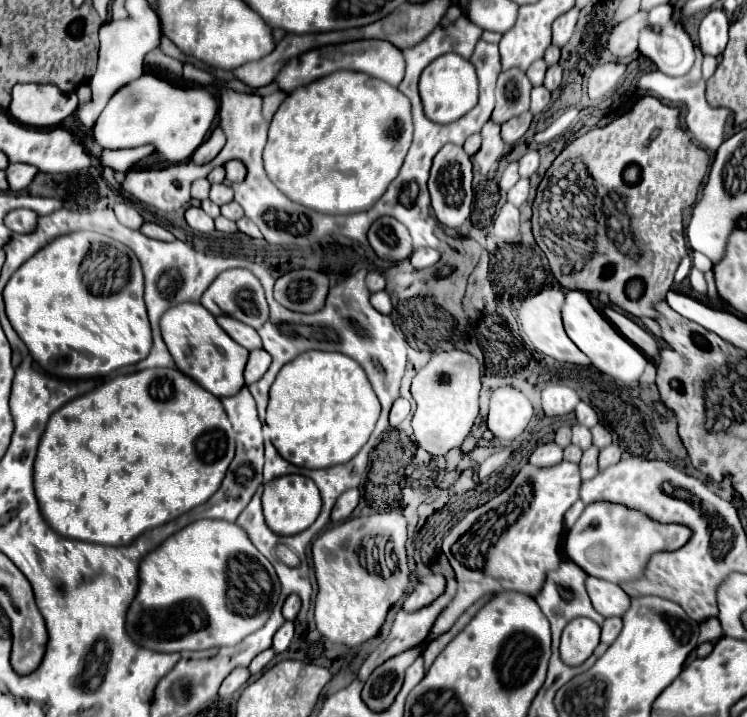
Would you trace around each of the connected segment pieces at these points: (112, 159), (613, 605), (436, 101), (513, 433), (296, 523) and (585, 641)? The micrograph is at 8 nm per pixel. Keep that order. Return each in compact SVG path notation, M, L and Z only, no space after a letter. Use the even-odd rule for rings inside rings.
M138 146L138 148L126 148L126 150L102 150L100 164L106 168L112 168L114 172L130 172L132 166L136 166L140 160L154 154L154 146Z
M590 576L586 580L586 590L596 612L600 612L606 618L622 616L630 606L630 596L618 584Z
M442 54L434 62L430 62L418 82L420 100L424 106L424 114L428 120L436 124L450 124L462 118L476 102L478 102L478 78L474 66L458 54Z
M512 386L498 388L490 396L488 430L500 440L514 440L524 432L532 414L532 404L520 390Z
M280 476L264 484L262 492L262 508L264 508L264 518L266 524L272 532L282 534L282 536L292 536L296 532L306 530L308 526L314 524L314 520L320 514L320 492L316 484L306 478L306 476Z
M574 618L566 624L560 642L560 658L568 666L580 666L600 642L600 626L588 618Z

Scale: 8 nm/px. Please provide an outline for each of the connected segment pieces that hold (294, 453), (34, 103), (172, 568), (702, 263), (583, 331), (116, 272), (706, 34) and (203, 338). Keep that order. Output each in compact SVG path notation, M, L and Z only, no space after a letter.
M312 350L288 362L270 388L266 426L274 448L294 466L330 468L344 464L368 442L380 402L360 364L340 352Z
M18 84L12 90L10 114L26 124L36 128L48 128L60 124L76 110L78 98L74 92L62 92L56 86L42 84Z
M196 520L168 536L142 558L138 576L138 592L126 612L126 632L134 644L156 652L236 646L266 624L280 596L280 582L272 564L252 546L248 534L238 524L222 520Z
M698 252L692 254L692 264L694 264L694 268L698 268L698 270L704 272L704 274L712 272L712 268L714 268L714 264L710 264L708 258L706 258L704 254L698 254Z
M570 290L566 294L566 304L562 308L562 320L564 320L564 330L568 338L590 358L590 362L600 372L612 376L614 380L622 380L622 382L636 382L642 376L648 364L648 358L634 344L630 344L626 338L620 336L620 332L590 304L586 292Z
M72 232L54 238L22 264L4 288L6 316L40 368L54 378L94 378L144 360L152 346L144 306L144 280L136 254L96 232Z
M712 8L700 22L700 50L702 54L720 56L728 44L730 20L722 8Z
M178 304L164 312L160 320L162 338L178 366L178 370L194 378L202 388L210 390L214 396L234 396L244 388L244 366L248 362L248 350L234 346L222 328L216 324L214 316L202 304Z

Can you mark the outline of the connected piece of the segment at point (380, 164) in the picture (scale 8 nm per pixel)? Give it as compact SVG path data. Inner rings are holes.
M338 70L286 96L274 114L264 148L270 180L292 202L322 214L372 208L396 178L412 142L408 98L366 74Z

